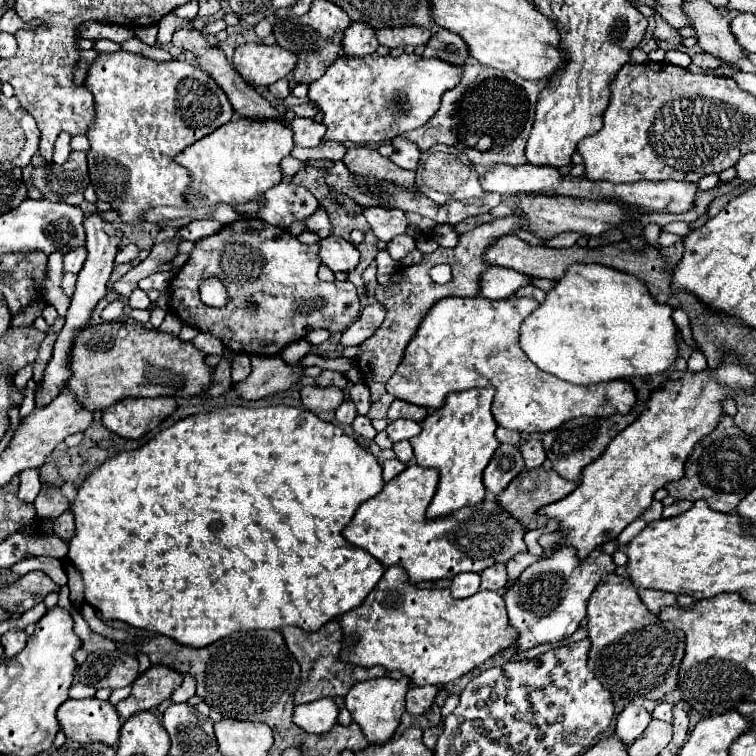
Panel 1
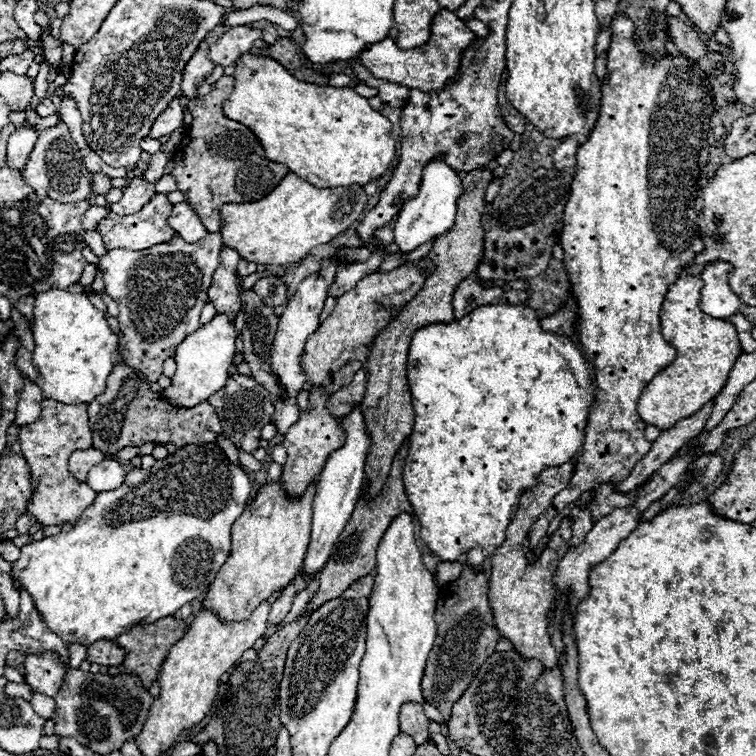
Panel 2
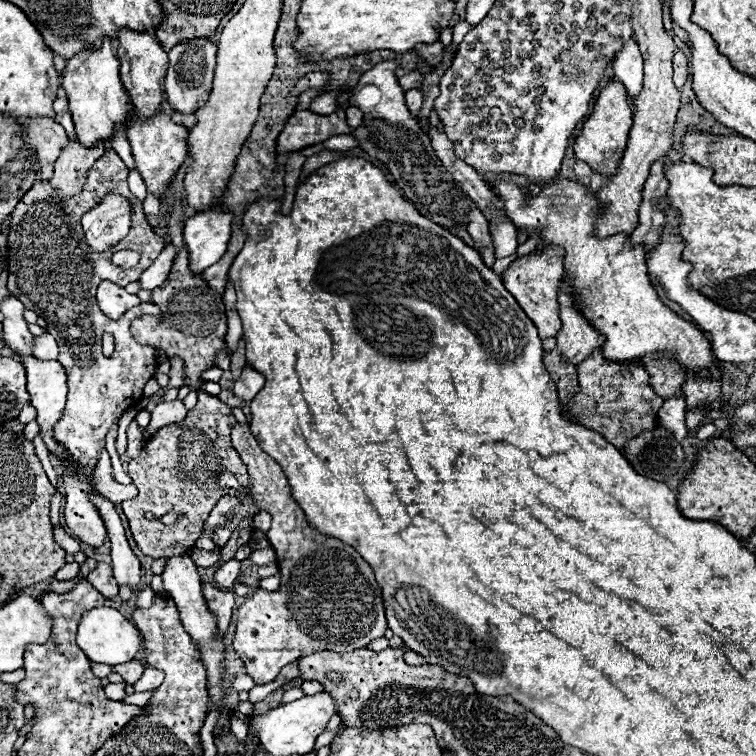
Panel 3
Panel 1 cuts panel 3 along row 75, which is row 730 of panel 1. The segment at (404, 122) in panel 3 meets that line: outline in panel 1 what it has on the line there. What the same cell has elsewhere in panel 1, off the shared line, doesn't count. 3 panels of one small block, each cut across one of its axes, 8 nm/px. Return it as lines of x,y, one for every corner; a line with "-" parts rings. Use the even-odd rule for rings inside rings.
388,676
384,678
372,678
358,682
350,688
346,694
346,708
350,710
354,722
360,724
362,732
368,736
372,744
384,744
392,738
394,730
400,726
400,718
404,714
404,696
408,692
408,678
392,680

